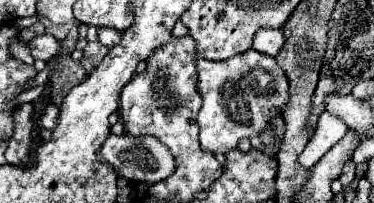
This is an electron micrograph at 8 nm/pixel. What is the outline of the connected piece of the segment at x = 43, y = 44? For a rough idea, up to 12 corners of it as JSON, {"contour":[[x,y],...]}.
{"contour":[[49,33],[33,37],[35,59],[47,61],[59,53],[59,41]]}

